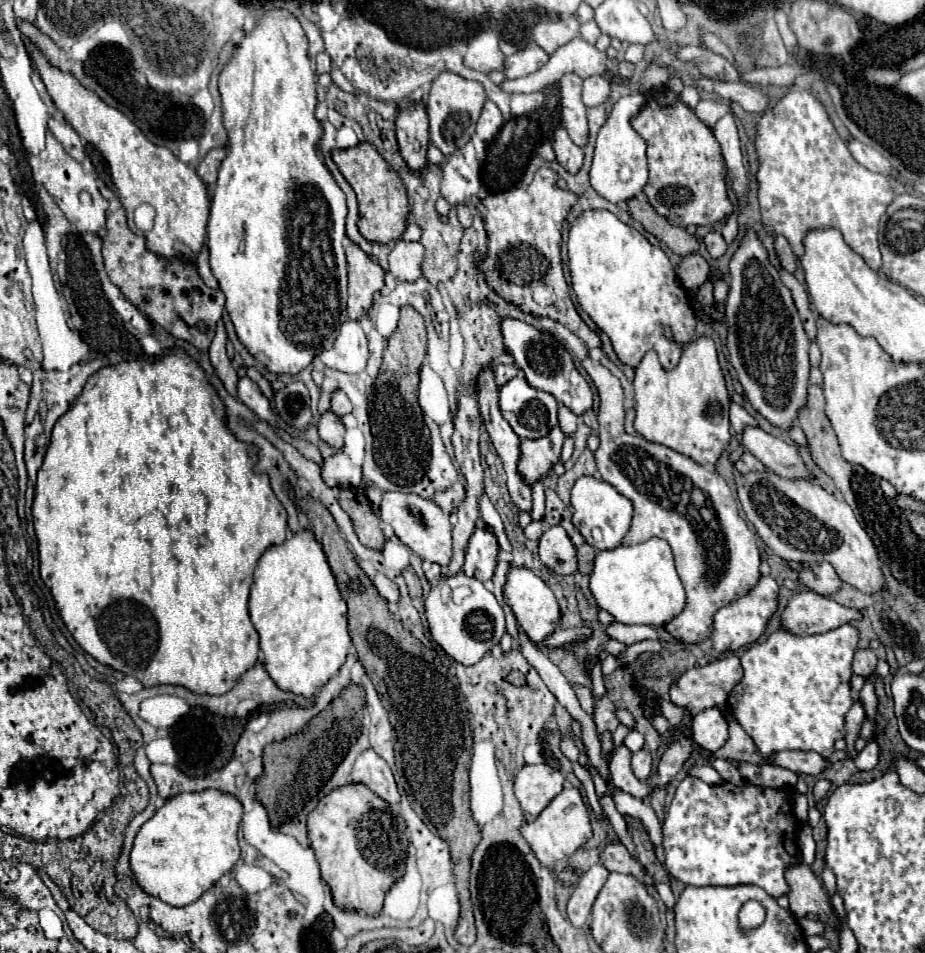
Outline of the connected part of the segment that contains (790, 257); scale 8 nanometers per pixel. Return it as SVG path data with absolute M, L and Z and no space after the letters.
M782 235L776 237L776 255L778 255L778 261L780 261L782 269L786 269L788 273L794 273L796 271L798 265L796 265L794 251L792 251L792 247L788 245L788 241Z

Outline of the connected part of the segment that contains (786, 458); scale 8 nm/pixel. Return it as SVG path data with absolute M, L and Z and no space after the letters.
M744 427L742 431L742 449L760 459L774 473L788 479L810 479L796 447L786 445L778 437L762 431L760 427Z

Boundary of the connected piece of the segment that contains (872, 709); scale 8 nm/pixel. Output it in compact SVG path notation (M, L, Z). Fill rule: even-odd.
M872 675L872 677L868 677L866 683L864 683L864 687L862 687L862 691L858 693L860 701L864 703L866 715L868 715L870 719L874 719L874 715L876 715L876 693L874 693L874 683L876 683L878 679L882 679L882 677L880 677L880 675Z

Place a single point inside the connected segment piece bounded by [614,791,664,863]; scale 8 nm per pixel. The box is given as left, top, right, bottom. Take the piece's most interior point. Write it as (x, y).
(627, 805)

